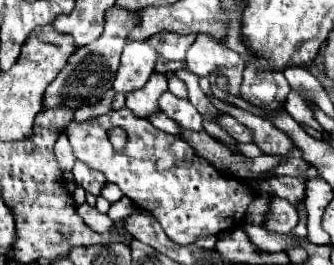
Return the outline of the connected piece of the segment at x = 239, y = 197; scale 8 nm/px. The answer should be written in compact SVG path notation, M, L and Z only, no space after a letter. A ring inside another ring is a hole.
M129 108L111 110L83 122L73 120L65 128L65 134L77 160L103 172L107 182L117 184L139 208L151 212L165 234L177 244L193 244L201 236L239 228L249 204L255 200L251 186L243 186L237 178L221 174L211 162L197 158L193 148L179 136L153 128L151 122L135 116ZM113 126L125 128L129 136L129 144L121 154L113 152L107 140L107 130Z

